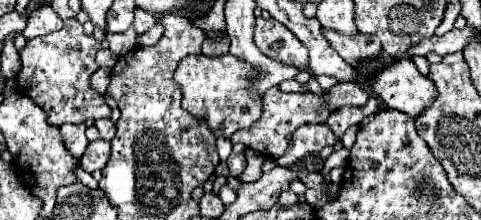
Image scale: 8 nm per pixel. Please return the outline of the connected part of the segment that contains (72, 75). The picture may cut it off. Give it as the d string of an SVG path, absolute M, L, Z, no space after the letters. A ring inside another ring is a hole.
M76 19L64 21L64 27L56 33L30 39L20 51L22 69L16 75L18 91L36 101L48 115L48 123L60 127L64 123L84 123L86 119L110 117L102 93L92 89L90 77L98 69L94 55L100 49L100 41L86 35Z

